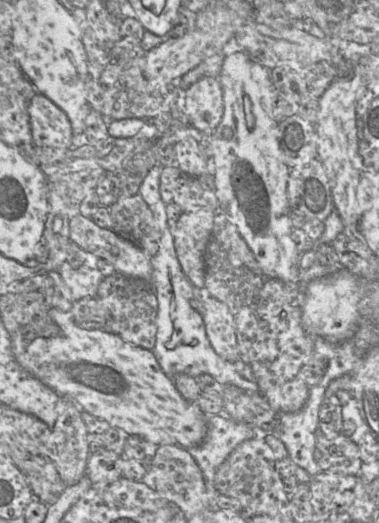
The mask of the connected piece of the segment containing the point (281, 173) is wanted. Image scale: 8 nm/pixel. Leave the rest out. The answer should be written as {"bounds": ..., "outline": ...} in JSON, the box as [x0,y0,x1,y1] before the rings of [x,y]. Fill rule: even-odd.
{"bounds":[207,51,301,283],"outline":[[[243,51],[233,52],[231,54],[227,54],[224,56],[223,64],[221,68],[220,75],[218,77],[220,85],[223,91],[223,103],[224,103],[224,112],[222,115],[222,119],[219,125],[213,131],[213,141],[212,141],[212,156],[211,158],[207,158],[209,162],[209,172],[212,175],[214,185],[217,192],[217,201],[221,204],[221,213],[225,214],[228,220],[233,223],[242,238],[245,240],[250,250],[252,251],[260,269],[263,272],[265,278],[274,278],[280,279],[287,283],[298,283],[298,274],[299,274],[299,260],[301,254],[296,249],[294,240],[293,240],[293,223],[290,218],[291,208],[287,199],[287,181],[290,169],[286,164],[284,159],[284,153],[280,148],[279,143],[279,132],[278,132],[278,124],[277,121],[272,117],[273,112],[273,83],[270,76],[270,70],[261,64],[251,60],[247,54]],[[249,98],[251,101],[251,112],[255,117],[255,126],[252,129],[249,129],[246,125],[245,119],[245,99]],[[224,127],[231,127],[233,130],[233,137],[231,139],[224,139],[222,137],[222,130]]]}

